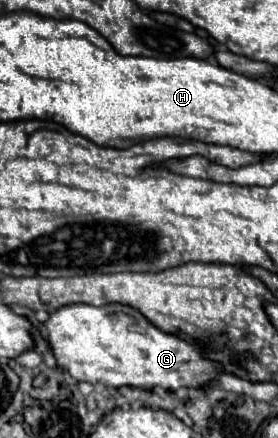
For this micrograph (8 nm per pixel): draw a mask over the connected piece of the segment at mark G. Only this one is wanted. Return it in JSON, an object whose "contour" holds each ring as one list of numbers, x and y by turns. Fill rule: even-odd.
{"contour":[[67,304,49,314,45,328,47,328,47,342,57,360,57,366,61,370,67,370,77,382,91,382,91,384,101,382,107,388,133,386,133,388,143,388,143,390,161,386,161,388,173,392,181,386,201,388,221,372,221,366,205,360,199,354,197,346,193,346,173,334,161,332,151,322,147,322,141,312,137,312,131,306,107,304,107,306,97,308,97,306,89,306,89,304]]}

